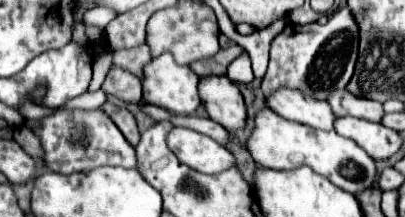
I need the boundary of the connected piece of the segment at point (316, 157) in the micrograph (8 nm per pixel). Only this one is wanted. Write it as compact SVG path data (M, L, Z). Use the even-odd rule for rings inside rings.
M262 108L256 112L254 130L246 140L246 150L254 158L258 166L274 168L274 170L294 170L298 166L310 166L316 174L326 176L338 188L356 194L362 192L376 182L376 166L374 160L356 146L354 140L338 136L336 132L316 130L312 126L286 120L272 112L270 108Z

